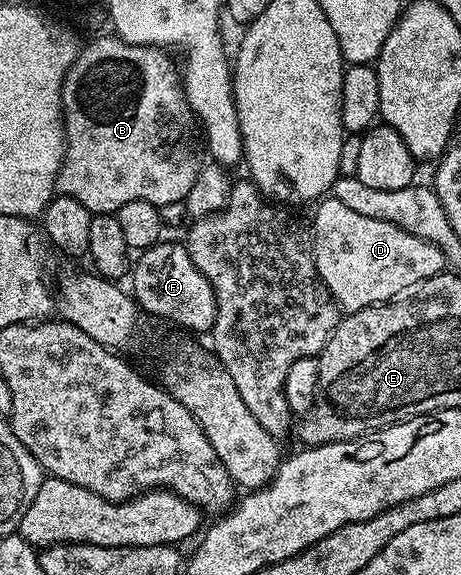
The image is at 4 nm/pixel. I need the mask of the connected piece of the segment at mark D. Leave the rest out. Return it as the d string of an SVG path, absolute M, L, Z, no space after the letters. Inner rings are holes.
M334 198L320 199L314 208L315 232L313 228L311 253L315 259L315 273L319 275L319 283L323 285L327 295L344 313L360 312L372 308L374 304L383 304L386 300L401 295L409 286L444 271L443 253L425 238L409 234L399 224L383 222L381 218L365 218L365 214L349 210L349 206L344 206Z

